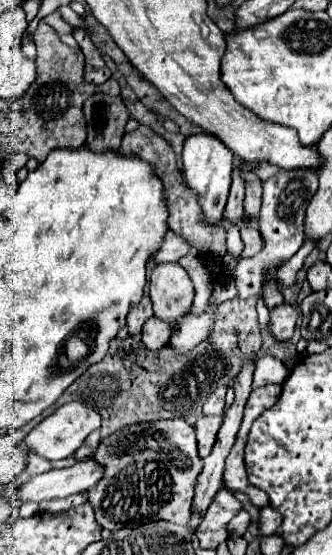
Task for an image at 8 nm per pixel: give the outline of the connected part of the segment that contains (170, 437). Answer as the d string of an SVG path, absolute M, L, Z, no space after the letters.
M182 418L174 420L156 420L156 422L144 422L144 424L132 424L122 430L112 432L110 436L100 440L100 446L92 454L92 460L104 466L104 476L94 484L86 496L88 502L94 508L96 522L106 530L120 530L120 528L134 528L144 522L174 522L180 526L190 524L190 506L192 506L192 494L196 478L202 470L202 460L198 456L196 448L196 436L194 428L186 424Z

